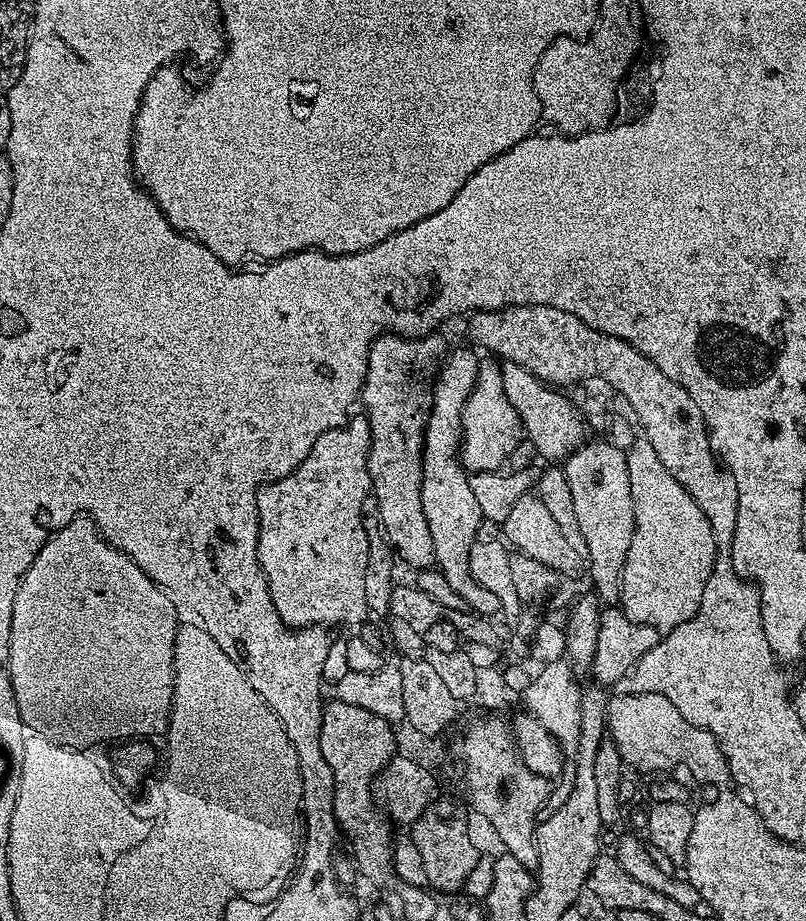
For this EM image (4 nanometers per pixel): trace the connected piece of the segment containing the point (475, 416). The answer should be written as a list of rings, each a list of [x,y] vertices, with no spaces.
[[[481,359],[474,390],[470,390],[462,410],[464,435],[460,441],[460,463],[469,473],[486,472],[500,464],[505,453],[512,453],[515,442],[520,439],[516,435],[516,416],[513,415],[517,408],[510,398],[506,398],[500,370],[501,365],[495,359]]]

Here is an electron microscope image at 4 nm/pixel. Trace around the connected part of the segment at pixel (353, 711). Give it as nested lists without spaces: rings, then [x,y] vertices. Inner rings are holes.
[[[332,698],[324,704],[320,731],[322,758],[330,762],[330,770],[334,774],[332,816],[339,831],[343,835],[345,832],[356,843],[355,867],[361,873],[372,871],[380,875],[385,873],[385,860],[394,847],[394,836],[385,833],[386,820],[381,819],[381,813],[375,812],[371,805],[372,773],[380,768],[392,748],[392,739],[388,728],[384,727],[383,718],[379,711],[350,706]]]

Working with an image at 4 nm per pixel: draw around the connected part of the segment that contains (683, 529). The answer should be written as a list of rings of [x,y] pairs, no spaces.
[[[636,440],[636,448],[632,448],[632,493],[634,493],[633,508],[637,517],[637,531],[635,540],[630,544],[627,560],[622,572],[622,582],[625,587],[625,603],[628,613],[634,619],[645,617],[645,603],[653,603],[659,609],[673,611],[673,623],[676,626],[686,622],[697,612],[701,604],[702,592],[716,562],[716,539],[712,537],[710,522],[706,514],[698,506],[694,498],[690,498],[688,491],[662,466],[654,448],[648,448],[644,440]]]

